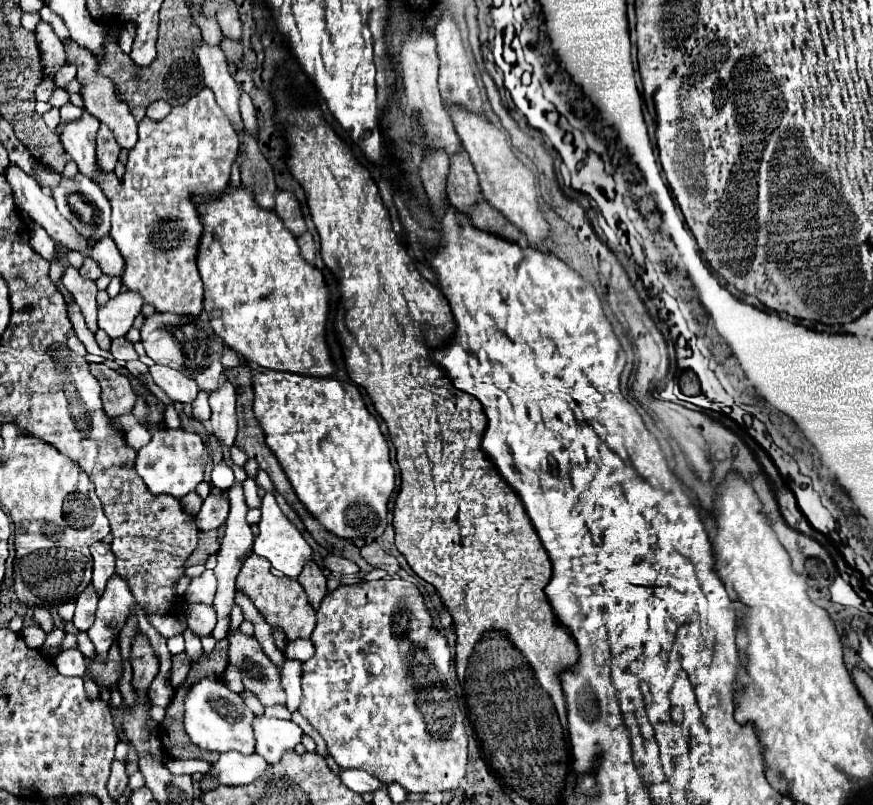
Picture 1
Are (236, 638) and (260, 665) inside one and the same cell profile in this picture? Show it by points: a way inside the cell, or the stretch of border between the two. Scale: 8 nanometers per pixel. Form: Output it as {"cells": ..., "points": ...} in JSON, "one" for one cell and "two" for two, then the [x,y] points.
{"cells":"one","points":[[242,666]]}

